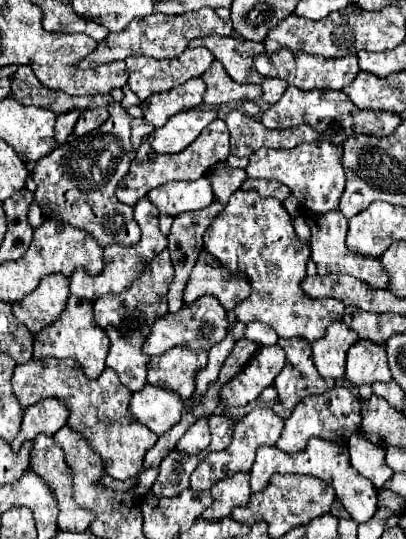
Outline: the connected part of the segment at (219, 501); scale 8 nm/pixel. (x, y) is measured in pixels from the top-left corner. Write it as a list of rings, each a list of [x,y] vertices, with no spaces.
[[[240,472],[234,474],[226,480],[220,480],[212,486],[212,506],[204,512],[206,520],[220,520],[230,516],[230,510],[234,506],[246,506],[248,498],[250,498],[250,484],[248,484],[250,476]]]

